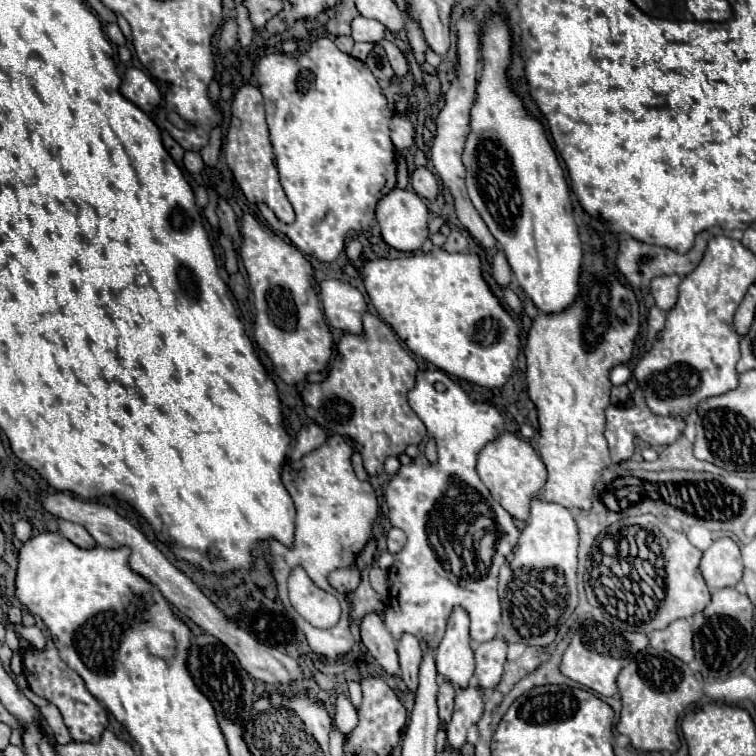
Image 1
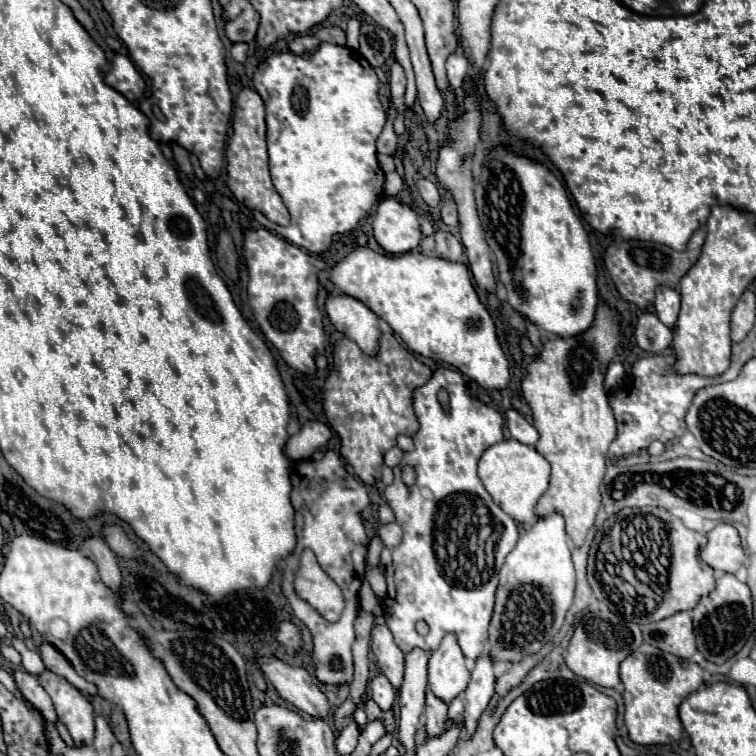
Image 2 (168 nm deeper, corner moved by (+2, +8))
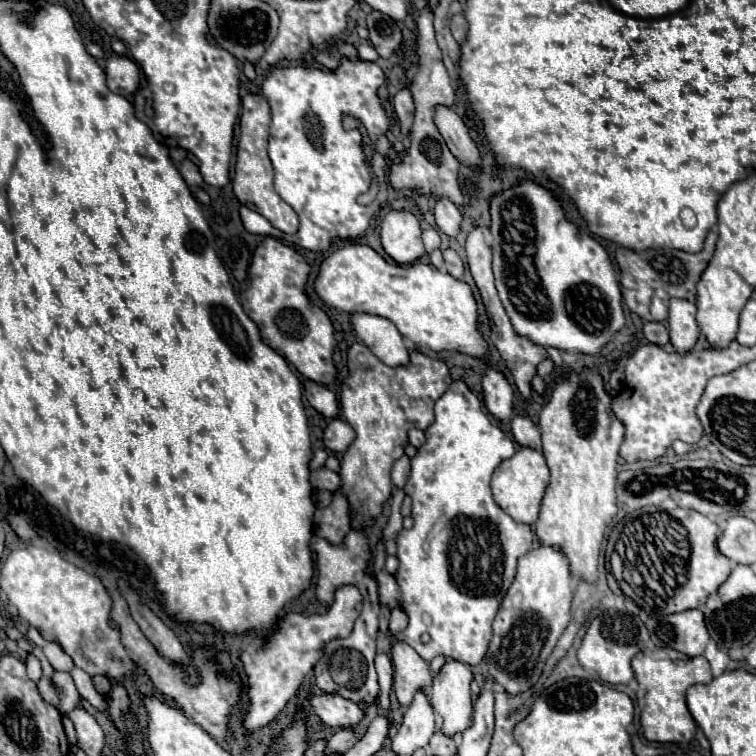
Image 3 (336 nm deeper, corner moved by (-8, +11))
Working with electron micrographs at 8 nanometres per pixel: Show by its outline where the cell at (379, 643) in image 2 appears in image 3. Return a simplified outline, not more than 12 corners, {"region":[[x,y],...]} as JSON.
{"region":[[393,642],[393,688],[413,698],[431,684],[429,664],[405,642]]}

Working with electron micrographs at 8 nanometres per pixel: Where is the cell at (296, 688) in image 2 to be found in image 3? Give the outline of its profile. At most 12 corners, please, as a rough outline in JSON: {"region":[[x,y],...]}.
{"region":[[311,694],[313,712],[331,728],[357,726],[359,704],[339,694]]}

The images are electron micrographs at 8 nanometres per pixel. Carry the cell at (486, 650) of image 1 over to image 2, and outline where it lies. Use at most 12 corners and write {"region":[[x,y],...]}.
{"region":[[477,659],[465,689],[463,727],[467,737],[477,729],[495,691],[493,661]]}

